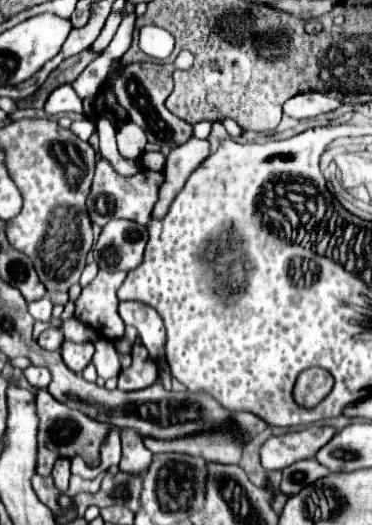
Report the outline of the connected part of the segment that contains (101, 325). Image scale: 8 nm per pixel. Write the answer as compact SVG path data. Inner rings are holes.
M100 269L96 279L86 285L80 297L74 301L76 311L74 317L90 325L98 335L108 339L120 339L124 335L124 323L118 315L118 299L116 291L126 279L124 271L108 271Z

